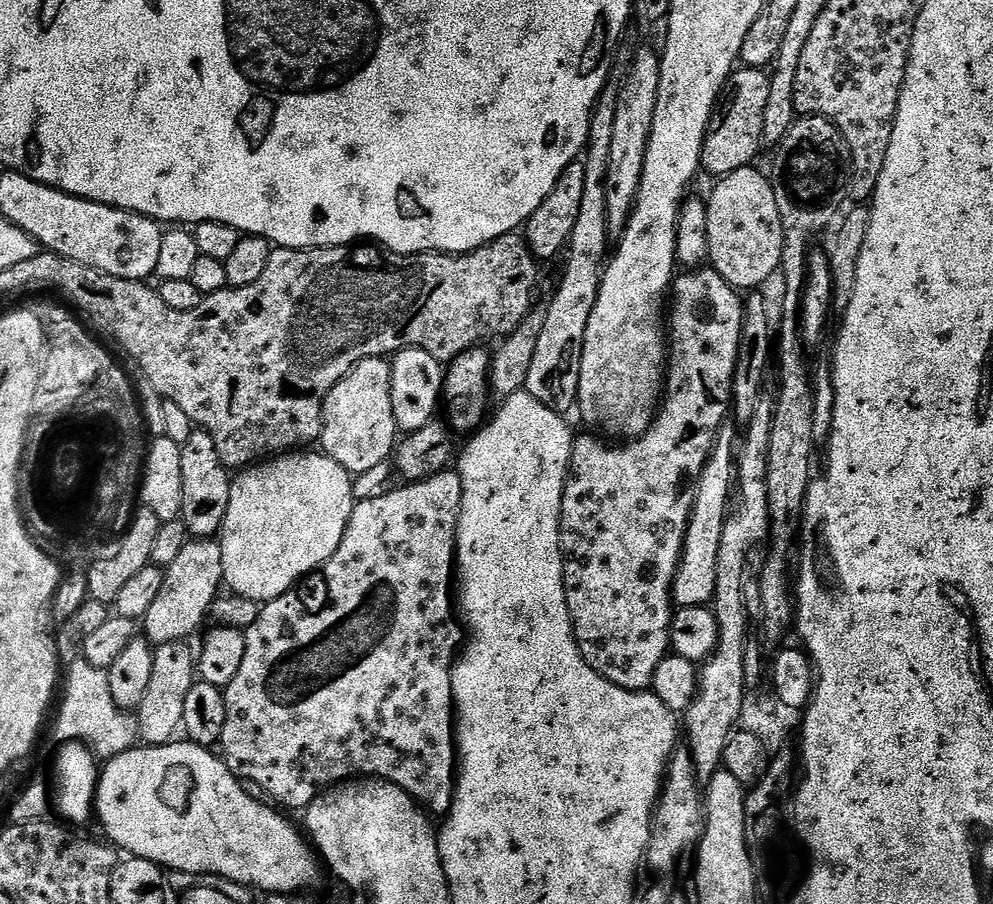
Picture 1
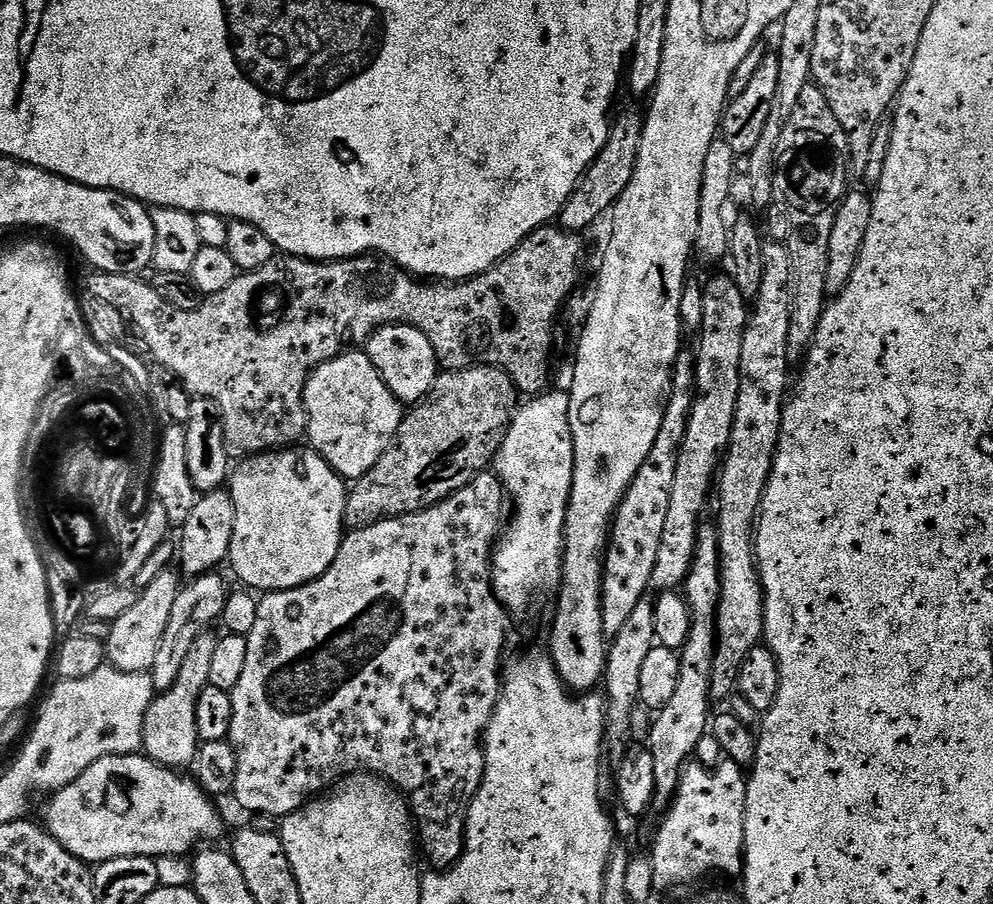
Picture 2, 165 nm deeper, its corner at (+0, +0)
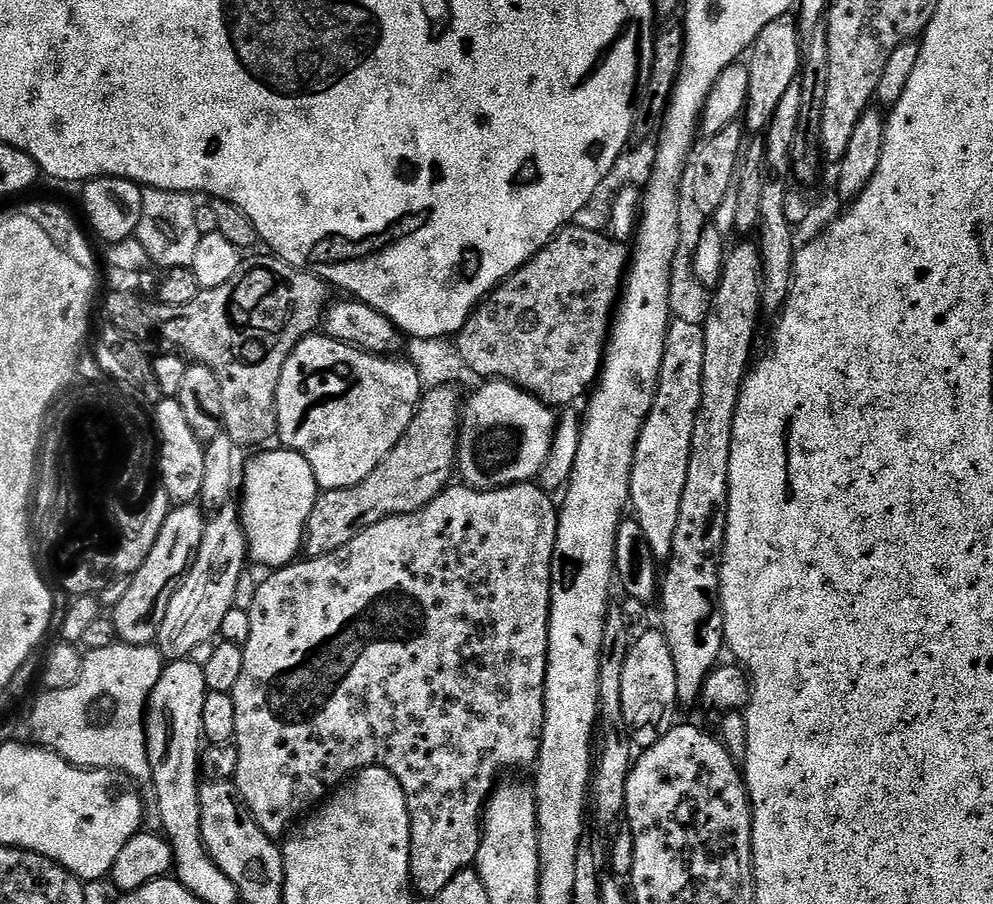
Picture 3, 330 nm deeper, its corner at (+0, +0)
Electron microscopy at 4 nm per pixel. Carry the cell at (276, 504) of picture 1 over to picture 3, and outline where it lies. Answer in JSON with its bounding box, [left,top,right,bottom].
[238,446,318,570]

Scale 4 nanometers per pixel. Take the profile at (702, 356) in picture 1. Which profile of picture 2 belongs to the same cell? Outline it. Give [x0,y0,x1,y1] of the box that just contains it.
[600,354,694,638]

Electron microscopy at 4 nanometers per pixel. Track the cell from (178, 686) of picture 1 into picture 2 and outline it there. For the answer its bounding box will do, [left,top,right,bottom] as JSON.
[150,574,230,693]

